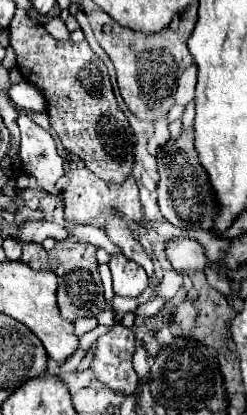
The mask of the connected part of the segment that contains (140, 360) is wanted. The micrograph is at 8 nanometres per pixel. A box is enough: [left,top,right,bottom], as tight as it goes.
[133,342,149,380]

